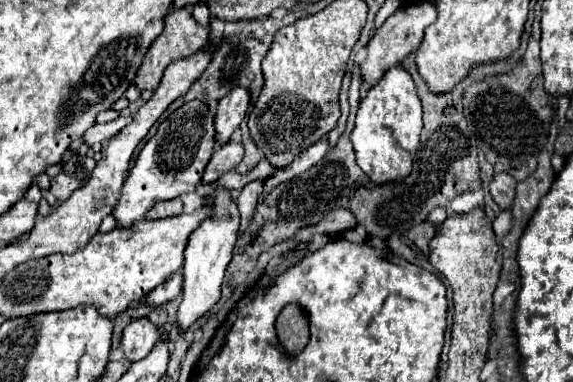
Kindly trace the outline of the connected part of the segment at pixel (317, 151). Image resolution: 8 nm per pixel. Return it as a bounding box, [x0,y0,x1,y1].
[264,139,332,191]

